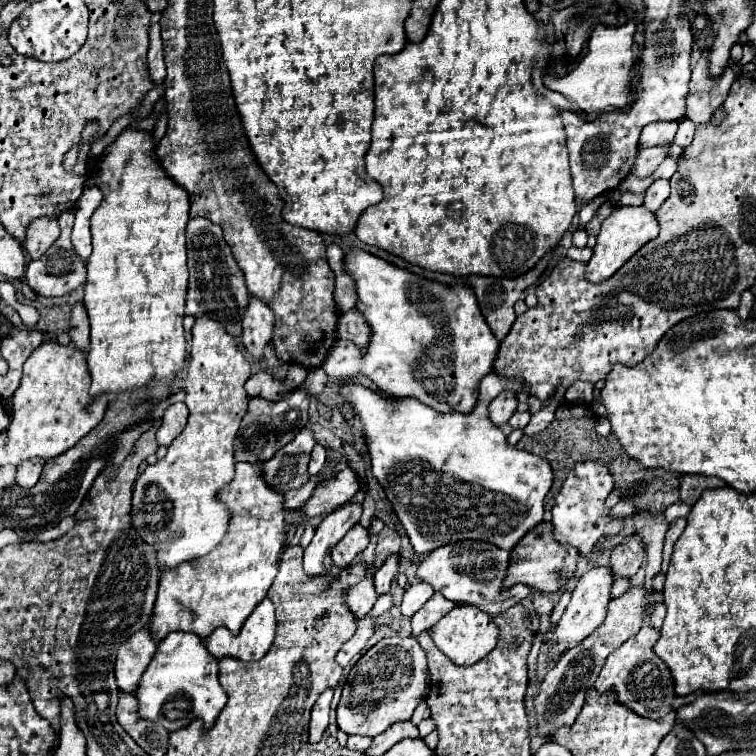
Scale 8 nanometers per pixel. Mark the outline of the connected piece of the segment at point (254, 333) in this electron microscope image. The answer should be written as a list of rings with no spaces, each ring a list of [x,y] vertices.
[[[249,298],[249,306],[247,312],[243,316],[243,334],[241,340],[247,348],[247,352],[261,362],[267,344],[271,344],[273,338],[273,324],[275,324],[275,316],[271,312],[271,308],[267,308],[267,304],[261,304],[259,298]]]

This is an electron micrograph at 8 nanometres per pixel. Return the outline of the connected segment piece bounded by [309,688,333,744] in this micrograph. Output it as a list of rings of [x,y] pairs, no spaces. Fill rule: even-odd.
[[[327,688],[327,692],[323,692],[319,696],[319,700],[315,702],[315,708],[311,712],[311,724],[309,724],[309,742],[315,744],[323,738],[327,726],[329,726],[329,704],[333,698],[333,690]]]

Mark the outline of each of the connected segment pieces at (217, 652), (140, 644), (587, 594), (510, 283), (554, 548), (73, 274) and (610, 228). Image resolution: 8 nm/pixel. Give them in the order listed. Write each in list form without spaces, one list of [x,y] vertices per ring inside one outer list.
[[[265,598],[245,620],[241,632],[233,636],[227,628],[217,628],[205,642],[213,658],[237,658],[241,662],[261,660],[275,638],[275,608]]]
[[[147,628],[135,632],[135,636],[131,636],[119,648],[115,662],[115,678],[121,692],[125,694],[137,692],[141,676],[147,670],[155,650],[157,650],[157,642],[151,638],[151,632]]]
[[[591,568],[589,572],[585,572],[579,580],[577,586],[573,590],[571,602],[565,608],[565,614],[561,616],[561,620],[551,628],[551,638],[549,642],[549,650],[547,650],[547,662],[557,662],[559,656],[563,656],[567,650],[579,646],[587,636],[591,636],[591,632],[595,632],[599,628],[599,624],[605,618],[607,612],[607,604],[609,604],[609,590],[613,584],[613,576],[611,572],[607,572],[607,568]]]
[[[549,250],[549,252],[539,260],[539,264],[537,264],[533,270],[529,270],[527,274],[517,276],[517,278],[493,278],[493,276],[469,276],[469,278],[467,278],[467,286],[475,292],[477,304],[479,304],[479,308],[481,308],[487,324],[491,326],[493,334],[495,334],[499,340],[503,340],[503,338],[509,334],[509,330],[511,330],[511,326],[513,326],[513,322],[515,322],[515,318],[517,318],[513,306],[515,306],[515,302],[521,298],[521,292],[525,292],[525,290],[529,288],[529,284],[535,284],[535,282],[539,280],[539,276],[545,272],[545,268],[547,268],[549,260],[553,258],[553,254],[555,254],[555,250]]]
[[[541,522],[531,532],[527,532],[527,536],[523,536],[523,540],[519,540],[519,544],[511,550],[511,560],[509,560],[507,576],[503,580],[503,590],[523,582],[525,586],[529,586],[533,590],[547,592],[547,594],[549,592],[565,592],[567,582],[571,578],[575,578],[577,558],[579,556],[575,554],[575,548],[555,542],[551,522]]]
[[[67,210],[59,216],[59,226],[61,226],[61,236],[59,240],[47,250],[47,254],[41,260],[31,260],[27,264],[27,272],[25,272],[25,280],[29,284],[29,288],[45,298],[55,298],[55,296],[65,296],[69,292],[73,292],[75,288],[79,288],[81,284],[85,284],[85,262],[79,260],[79,256],[75,256],[73,248],[71,248],[71,230],[73,230],[73,212]]]
[[[621,206],[611,212],[611,216],[603,222],[601,232],[597,234],[597,244],[593,248],[593,256],[587,262],[585,278],[593,284],[601,284],[607,278],[611,278],[641,246],[657,238],[659,234],[659,224],[655,220],[655,214],[649,212],[645,206],[631,208],[631,206]]]

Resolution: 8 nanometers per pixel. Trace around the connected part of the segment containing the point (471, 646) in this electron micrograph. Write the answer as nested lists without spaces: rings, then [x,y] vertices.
[[[455,606],[449,614],[445,614],[437,624],[433,624],[429,630],[431,638],[435,640],[435,646],[455,664],[459,666],[471,666],[485,658],[499,640],[499,628],[493,622],[493,616],[481,612],[475,606]]]

